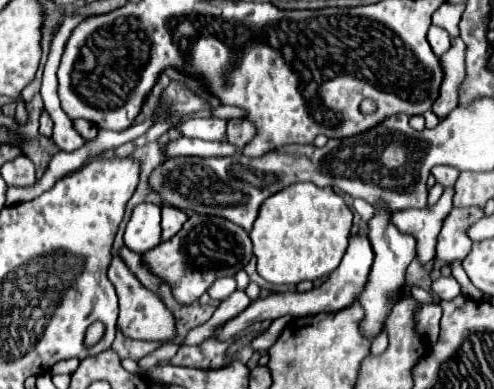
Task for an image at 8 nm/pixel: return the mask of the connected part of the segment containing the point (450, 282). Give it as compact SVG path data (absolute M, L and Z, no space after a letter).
M454 276L448 278L438 278L432 282L432 292L440 298L440 300L454 300L460 294L460 284L454 280Z

